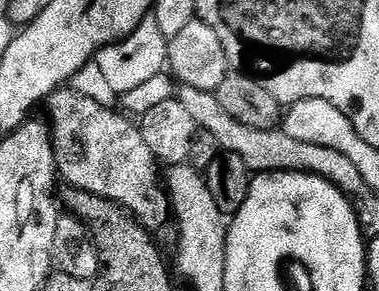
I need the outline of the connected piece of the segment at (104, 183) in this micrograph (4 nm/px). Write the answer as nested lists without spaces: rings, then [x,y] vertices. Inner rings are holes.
[[[63,86],[57,92],[53,92],[48,97],[49,104],[50,138],[54,142],[54,157],[58,163],[61,179],[63,181],[66,179],[65,183],[71,188],[88,190],[88,194],[100,194],[120,206],[129,208],[134,217],[142,223],[142,227],[147,230],[164,227],[170,220],[170,200],[166,197],[164,180],[158,177],[160,161],[145,142],[141,127],[129,115],[100,106],[100,102],[84,98],[84,94],[75,92],[70,86]]]

